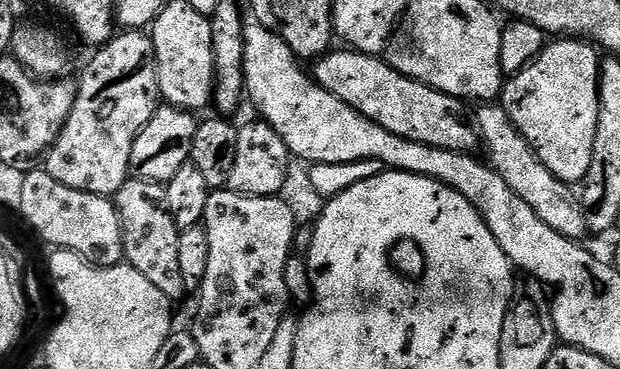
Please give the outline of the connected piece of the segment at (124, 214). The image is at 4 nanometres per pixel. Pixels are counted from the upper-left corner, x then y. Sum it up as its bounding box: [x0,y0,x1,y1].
[113,176,188,304]

